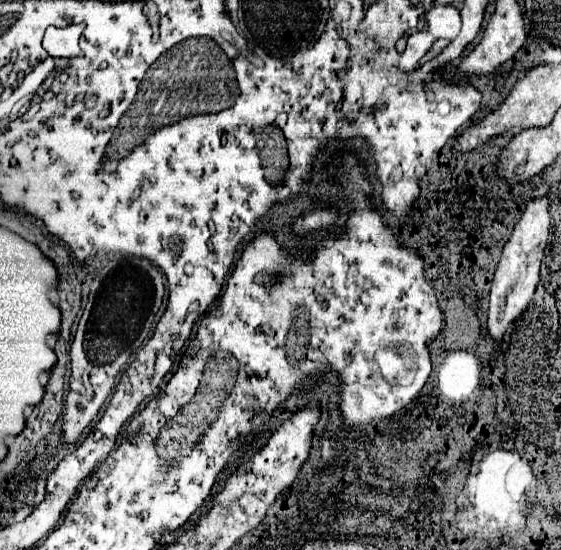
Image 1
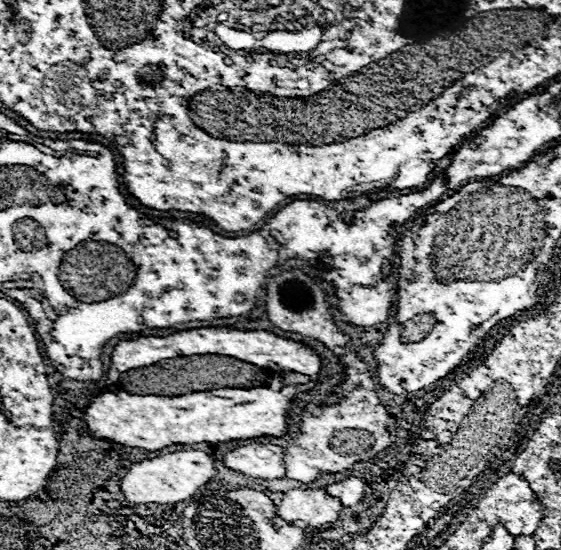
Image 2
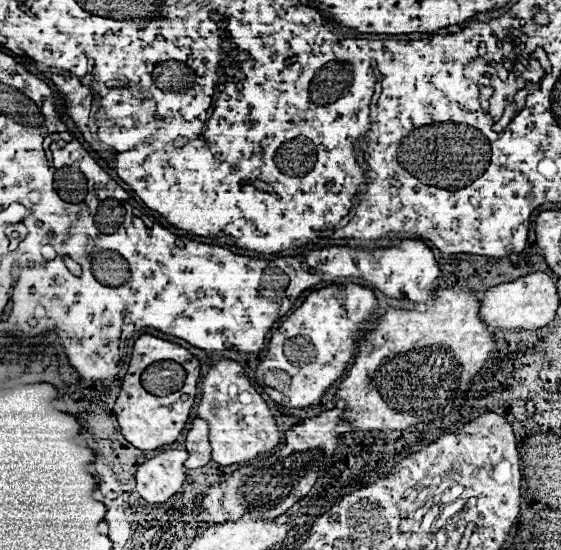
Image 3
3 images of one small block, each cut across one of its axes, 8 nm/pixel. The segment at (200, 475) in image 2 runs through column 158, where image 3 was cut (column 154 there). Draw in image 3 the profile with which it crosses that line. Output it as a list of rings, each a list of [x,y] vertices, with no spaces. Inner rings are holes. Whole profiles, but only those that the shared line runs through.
[[[164,450],[158,456],[146,460],[136,472],[136,490],[150,504],[162,504],[174,496],[186,478],[184,460],[186,450]]]

